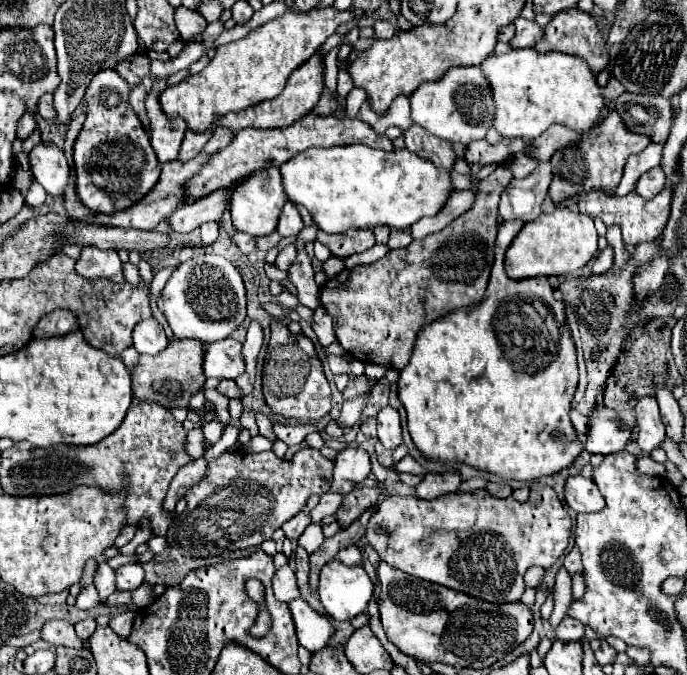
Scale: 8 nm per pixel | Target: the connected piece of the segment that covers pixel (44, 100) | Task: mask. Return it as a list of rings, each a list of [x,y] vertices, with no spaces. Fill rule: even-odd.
[[[43,95],[43,97],[39,99],[37,113],[39,113],[43,119],[57,119],[57,113],[55,113],[55,107],[53,107],[53,95]]]

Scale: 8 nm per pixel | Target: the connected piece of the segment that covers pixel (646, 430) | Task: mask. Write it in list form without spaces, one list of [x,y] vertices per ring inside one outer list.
[[[655,397],[639,399],[635,411],[637,411],[637,427],[635,427],[637,445],[645,453],[649,453],[649,451],[657,449],[665,437],[665,425],[661,423],[657,399]]]

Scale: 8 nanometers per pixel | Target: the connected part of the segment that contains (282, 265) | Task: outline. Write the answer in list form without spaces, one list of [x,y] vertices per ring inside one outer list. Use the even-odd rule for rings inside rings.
[[[287,245],[283,251],[279,251],[277,261],[275,261],[277,269],[281,269],[281,271],[289,271],[289,267],[291,267],[293,261],[295,261],[295,255],[297,255],[295,245]]]

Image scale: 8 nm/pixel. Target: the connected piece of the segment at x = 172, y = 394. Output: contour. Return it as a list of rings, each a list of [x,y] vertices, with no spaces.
[[[173,339],[165,351],[157,355],[141,355],[139,365],[131,373],[135,397],[139,397],[141,401],[155,401],[167,409],[187,407],[189,397],[203,387],[201,351],[203,351],[203,343],[197,343],[197,339],[189,339],[189,341]]]

